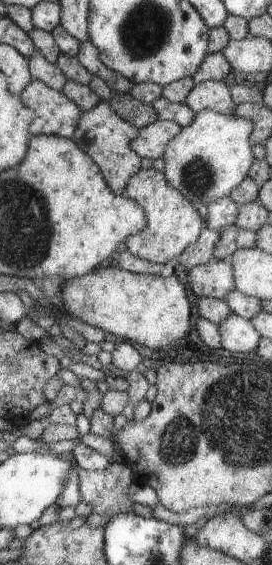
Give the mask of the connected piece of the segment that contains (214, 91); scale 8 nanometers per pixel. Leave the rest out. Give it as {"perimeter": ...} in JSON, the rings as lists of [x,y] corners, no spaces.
{"perimeter":[[[208,80],[196,84],[184,102],[195,114],[204,110],[214,110],[230,115],[236,107],[232,90],[224,80]]]}

